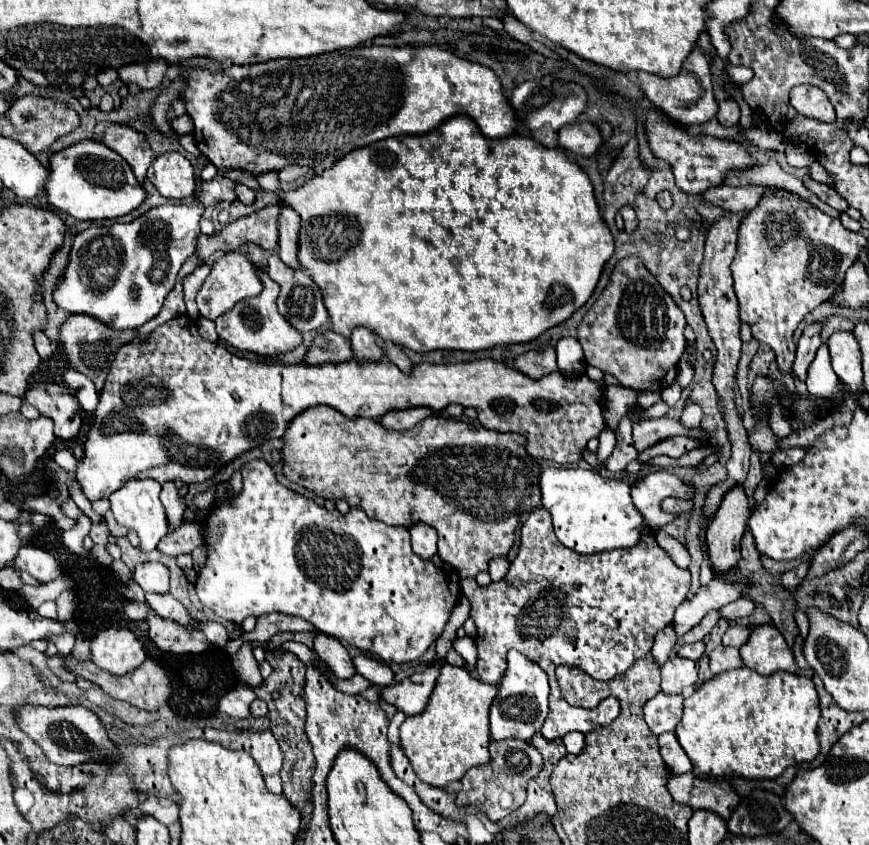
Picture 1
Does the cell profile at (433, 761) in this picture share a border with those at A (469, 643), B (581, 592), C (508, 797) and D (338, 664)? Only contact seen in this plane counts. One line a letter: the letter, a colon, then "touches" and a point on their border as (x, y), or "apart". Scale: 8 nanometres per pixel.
A: touches (468, 671)
B: touches (484, 681)
C: touches (479, 765)
D: apart

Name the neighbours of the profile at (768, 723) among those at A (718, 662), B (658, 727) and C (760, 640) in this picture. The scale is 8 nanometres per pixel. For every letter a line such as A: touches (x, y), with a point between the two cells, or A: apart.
A: touches (728, 669)
B: touches (682, 713)
C: touches (768, 675)

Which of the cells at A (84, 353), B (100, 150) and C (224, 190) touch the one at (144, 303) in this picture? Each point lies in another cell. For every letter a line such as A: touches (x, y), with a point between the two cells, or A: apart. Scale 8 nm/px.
A: touches (105, 322)
B: touches (99, 222)
C: touches (201, 215)

